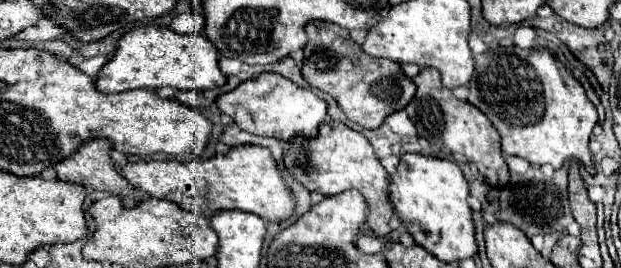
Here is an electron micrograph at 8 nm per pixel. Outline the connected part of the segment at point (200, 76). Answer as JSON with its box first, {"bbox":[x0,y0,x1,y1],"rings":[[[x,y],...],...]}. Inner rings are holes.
{"bbox":[95,26,227,92],"rings":[[[139,26],[131,32],[127,32],[119,44],[117,52],[113,56],[113,62],[107,62],[95,84],[101,92],[123,92],[123,90],[135,90],[135,88],[161,88],[161,86],[173,86],[179,90],[213,90],[227,82],[227,76],[219,70],[219,56],[213,44],[205,40],[203,34],[177,34],[163,26]]]}

